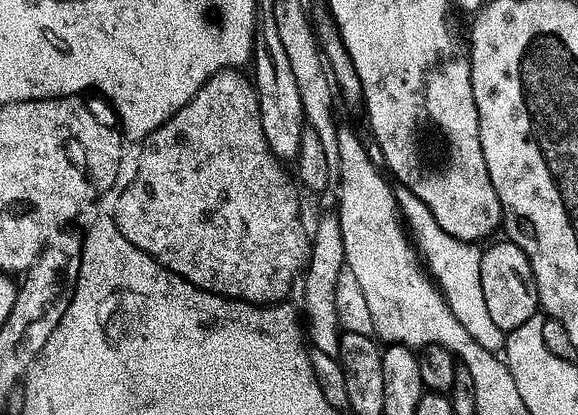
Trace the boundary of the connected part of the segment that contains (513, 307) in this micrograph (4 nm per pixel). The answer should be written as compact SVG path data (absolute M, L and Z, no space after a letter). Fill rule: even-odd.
M503 243L483 249L482 294L486 294L486 306L489 307L494 322L498 322L504 333L511 334L537 319L536 312L541 311L540 295L536 289L534 270L526 254L517 244Z

